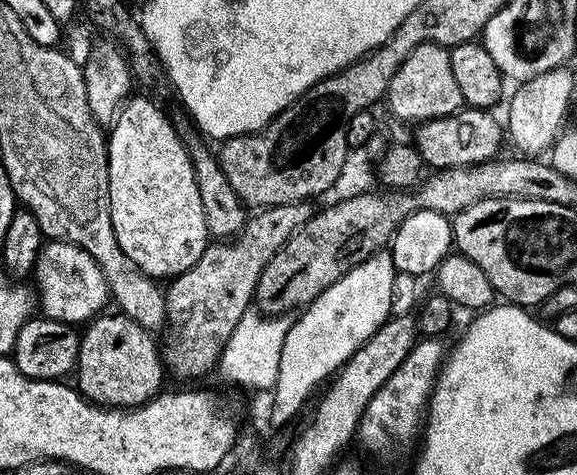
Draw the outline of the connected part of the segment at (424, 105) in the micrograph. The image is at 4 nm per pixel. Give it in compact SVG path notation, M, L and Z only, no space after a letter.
M420 45L407 55L407 59L395 71L389 84L387 102L389 109L401 121L420 123L430 121L436 117L446 117L458 112L463 102L459 93L459 86L451 71L449 49L443 45Z

